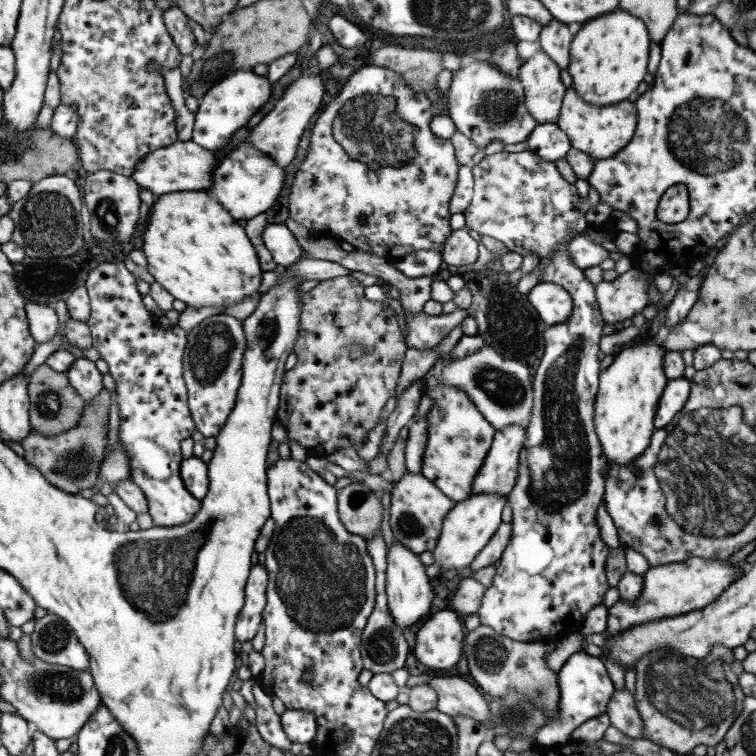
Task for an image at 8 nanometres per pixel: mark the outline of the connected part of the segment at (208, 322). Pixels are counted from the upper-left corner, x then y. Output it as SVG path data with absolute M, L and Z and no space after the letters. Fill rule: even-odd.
M224 312L208 316L186 333L184 358L181 363L187 391L187 407L195 430L203 437L215 438L233 408L237 388L241 384L243 350L245 335L241 320Z

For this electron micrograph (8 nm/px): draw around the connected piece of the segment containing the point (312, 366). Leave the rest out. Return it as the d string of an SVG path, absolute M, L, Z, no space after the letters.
M347 275L319 281L309 291L301 293L299 331L291 347L296 362L281 377L279 406L274 421L284 428L287 443L294 440L320 456L328 456L339 448L357 451L365 442L369 430L377 424L383 406L389 397L394 397L401 362L407 350L393 309L383 301L367 300L363 288L359 278Z

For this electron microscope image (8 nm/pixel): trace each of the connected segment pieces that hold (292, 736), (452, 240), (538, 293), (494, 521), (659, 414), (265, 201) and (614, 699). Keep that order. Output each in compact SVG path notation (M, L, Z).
M286 709L280 714L280 723L291 742L311 743L315 737L315 717L309 711Z
M466 228L451 231L443 243L441 256L444 267L471 264L477 255L477 242L469 236Z
M539 281L526 296L536 314L548 326L565 322L571 314L571 297L557 284Z
M469 495L466 500L455 503L453 508L449 509L442 521L439 537L432 550L433 563L439 566L439 574L447 574L447 570L461 570L473 562L473 558L487 544L501 524L500 515L505 504L505 497Z
M685 377L668 380L657 401L653 426L656 429L665 427L672 420L676 412L683 408L689 394L690 384Z
M241 141L235 149L219 159L214 170L213 182L206 192L221 204L233 219L247 221L273 206L283 180L283 167L279 167L269 155L255 149L249 141Z
M623 688L615 689L609 702L605 704L605 713L613 725L628 738L644 739L643 721L634 705L632 694Z

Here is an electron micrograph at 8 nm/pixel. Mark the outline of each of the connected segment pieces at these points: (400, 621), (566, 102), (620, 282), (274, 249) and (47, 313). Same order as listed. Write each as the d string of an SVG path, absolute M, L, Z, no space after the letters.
M392 541L387 548L385 568L385 587L386 605L393 618L393 622L397 624L397 628L407 628L411 624L419 624L429 612L429 606L433 602L433 592L429 583L429 579L425 574L425 567L421 564L419 556L411 552L405 546L401 546L399 542Z
M570 86L563 94L556 126L565 133L575 150L584 152L594 160L606 159L619 152L631 140L636 129L635 112L634 103L627 99L609 106L594 106L581 99Z
M635 268L617 275L615 280L600 281L593 286L595 302L605 324L619 327L622 320L632 318L647 304L649 277Z
M283 223L267 224L261 232L261 240L278 268L291 266L304 256L297 239Z
M24 301L24 311L28 322L29 334L38 344L49 340L58 329L57 315L51 305Z

